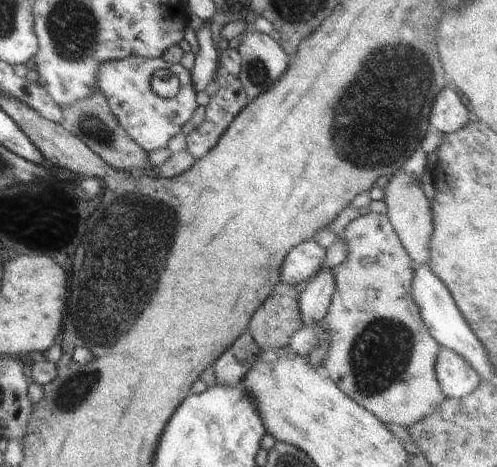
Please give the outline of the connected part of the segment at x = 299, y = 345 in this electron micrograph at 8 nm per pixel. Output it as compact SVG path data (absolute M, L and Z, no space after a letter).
M314 322L314 324L302 324L297 332L292 334L288 344L290 350L314 368L323 371L324 358L329 347L329 334L326 332L326 322Z

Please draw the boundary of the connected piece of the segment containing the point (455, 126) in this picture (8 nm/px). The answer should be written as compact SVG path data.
M445 86L432 102L429 125L440 133L454 133L469 124L470 116L458 92Z

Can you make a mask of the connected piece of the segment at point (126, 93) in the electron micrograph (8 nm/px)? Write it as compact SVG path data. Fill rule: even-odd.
M128 56L121 60L102 62L98 68L98 88L107 99L120 127L147 153L167 148L168 142L182 131L182 126L192 118L199 106L191 72L185 70L181 63L168 64L162 57L152 59ZM158 70L170 70L172 74L176 74L180 90L174 98L160 98L153 93L152 76Z

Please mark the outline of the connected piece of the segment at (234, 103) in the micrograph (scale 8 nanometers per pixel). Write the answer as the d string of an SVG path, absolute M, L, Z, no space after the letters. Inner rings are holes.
M228 48L222 51L218 60L218 69L214 77L214 80L219 84L219 88L210 96L210 102L208 102L206 106L206 118L202 124L200 124L194 132L186 136L186 151L188 151L188 154L194 156L196 162L198 162L210 148L216 145L216 142L220 140L222 134L224 134L228 126L234 121L234 118L251 102L251 100L248 100L248 96L244 94L244 90L242 90L240 84L240 68L241 57L237 49Z

